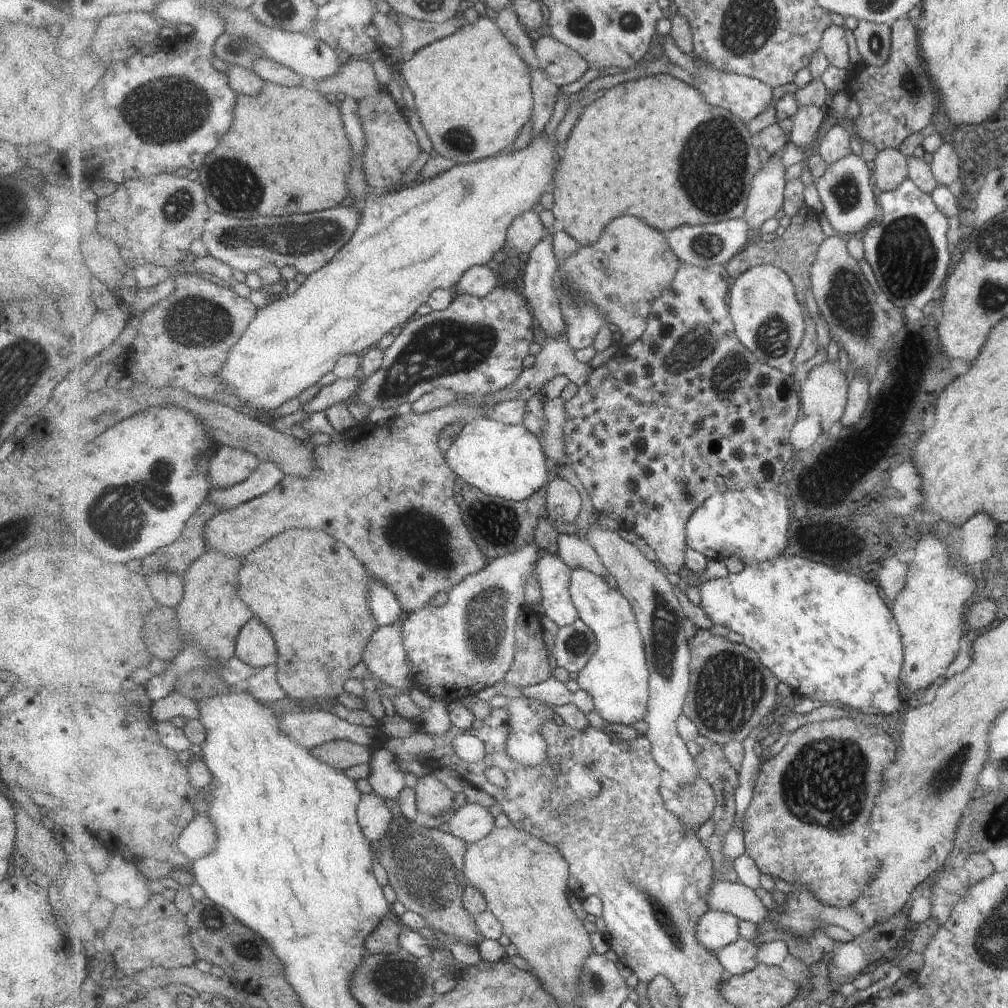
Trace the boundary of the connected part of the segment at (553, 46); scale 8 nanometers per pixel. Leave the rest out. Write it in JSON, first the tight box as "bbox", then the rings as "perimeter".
{"bbox":[535,35,591,87],"perimeter":[[[552,35],[541,37],[535,48],[543,72],[557,87],[581,80],[591,66],[577,50],[559,42]]]}

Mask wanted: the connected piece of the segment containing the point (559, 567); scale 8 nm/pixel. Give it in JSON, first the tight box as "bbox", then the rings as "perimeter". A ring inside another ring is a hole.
{"bbox":[535,553,580,629],"perimeter":[[[546,553],[538,560],[535,574],[541,584],[544,615],[555,623],[558,629],[580,620],[578,609],[570,594],[571,566],[568,566],[559,555]]]}

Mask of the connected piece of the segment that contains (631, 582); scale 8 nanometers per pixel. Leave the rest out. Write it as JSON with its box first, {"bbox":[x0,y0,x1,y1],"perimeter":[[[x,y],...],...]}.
{"bbox":[582,520,698,788],"perimeter":[[[595,520],[582,531],[584,538],[597,554],[605,568],[615,578],[618,590],[630,601],[638,620],[639,629],[646,645],[646,658],[650,666],[649,701],[645,736],[650,740],[655,761],[681,788],[693,786],[698,770],[694,757],[687,750],[685,740],[677,732],[677,718],[684,714],[690,688],[691,650],[685,634],[685,612],[666,572],[658,563],[649,562],[637,546],[629,544],[618,532],[598,524]]]}

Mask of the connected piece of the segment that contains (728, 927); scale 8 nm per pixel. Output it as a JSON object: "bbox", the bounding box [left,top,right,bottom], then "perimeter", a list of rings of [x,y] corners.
{"bbox":[697,912,741,952],"perimeter":[[[707,912],[697,924],[697,940],[711,952],[725,948],[741,939],[739,922],[741,920],[729,912]]]}

